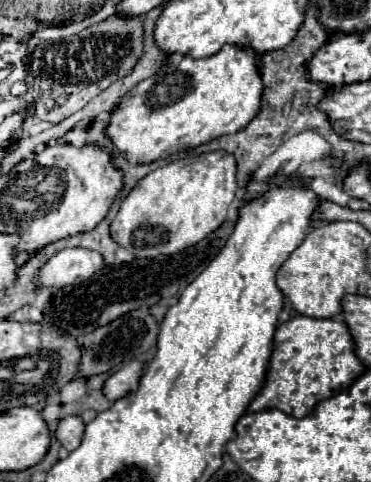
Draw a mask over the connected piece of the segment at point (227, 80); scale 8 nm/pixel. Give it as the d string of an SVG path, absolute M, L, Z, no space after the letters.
M227 44L221 52L201 60L183 56L175 64L169 62L123 96L121 104L109 114L105 136L131 164L151 164L219 136L235 134L259 110L263 84L257 72L257 60L259 54L253 50Z

